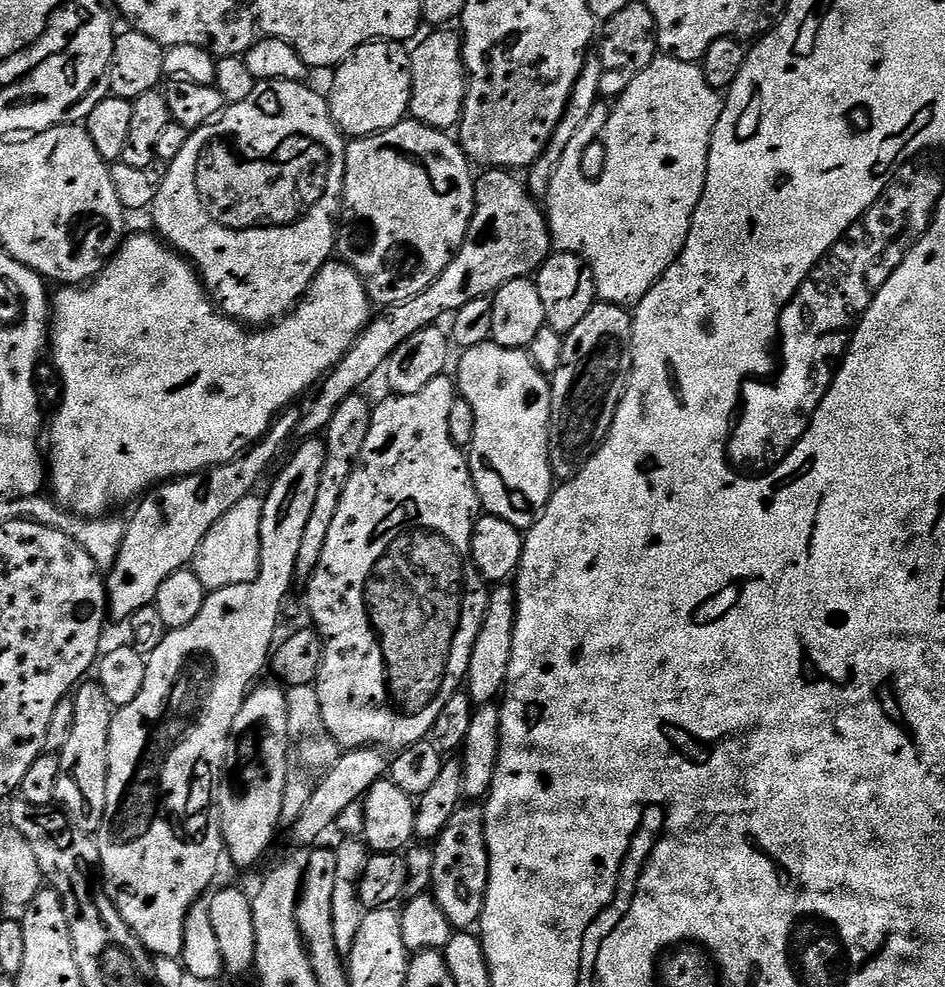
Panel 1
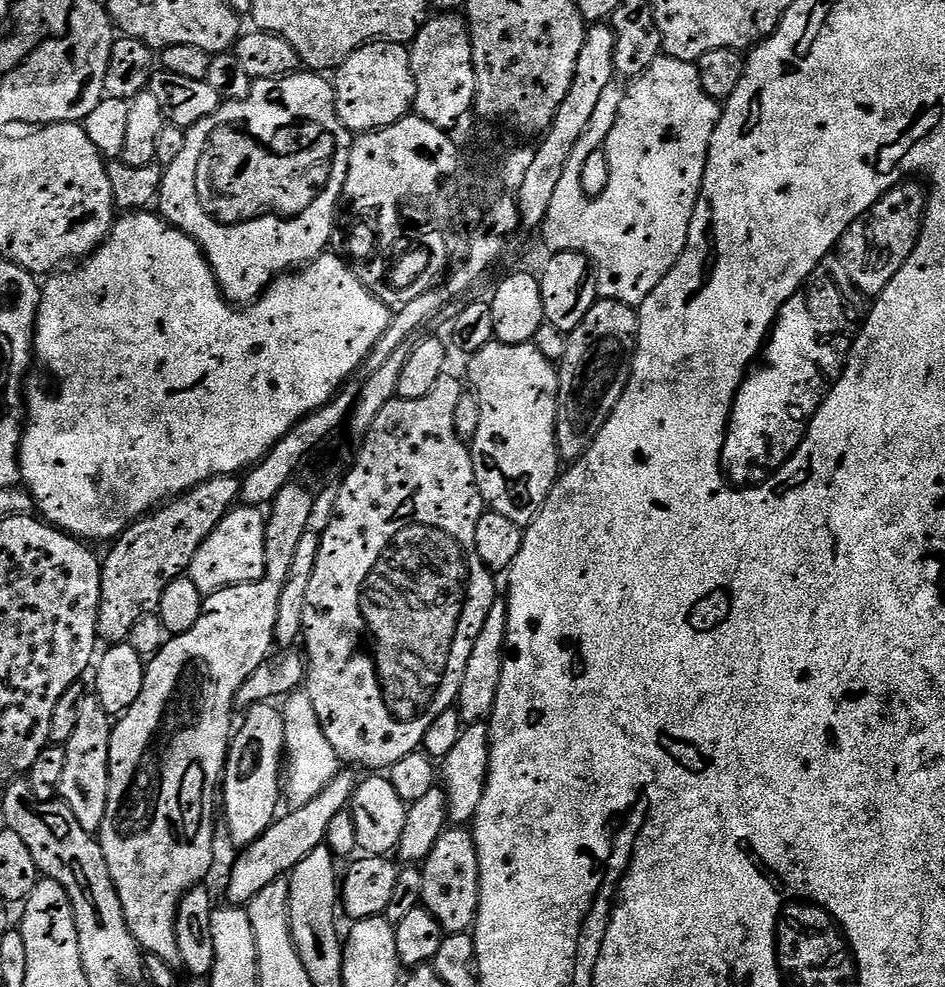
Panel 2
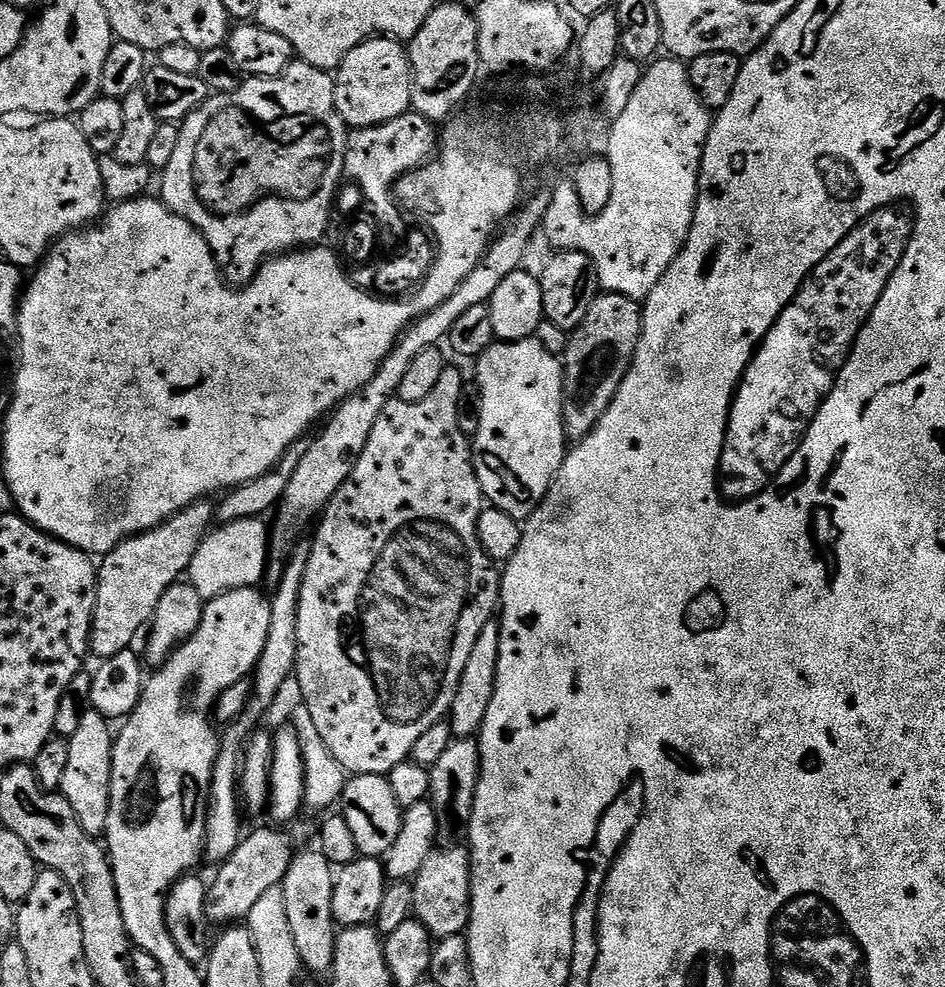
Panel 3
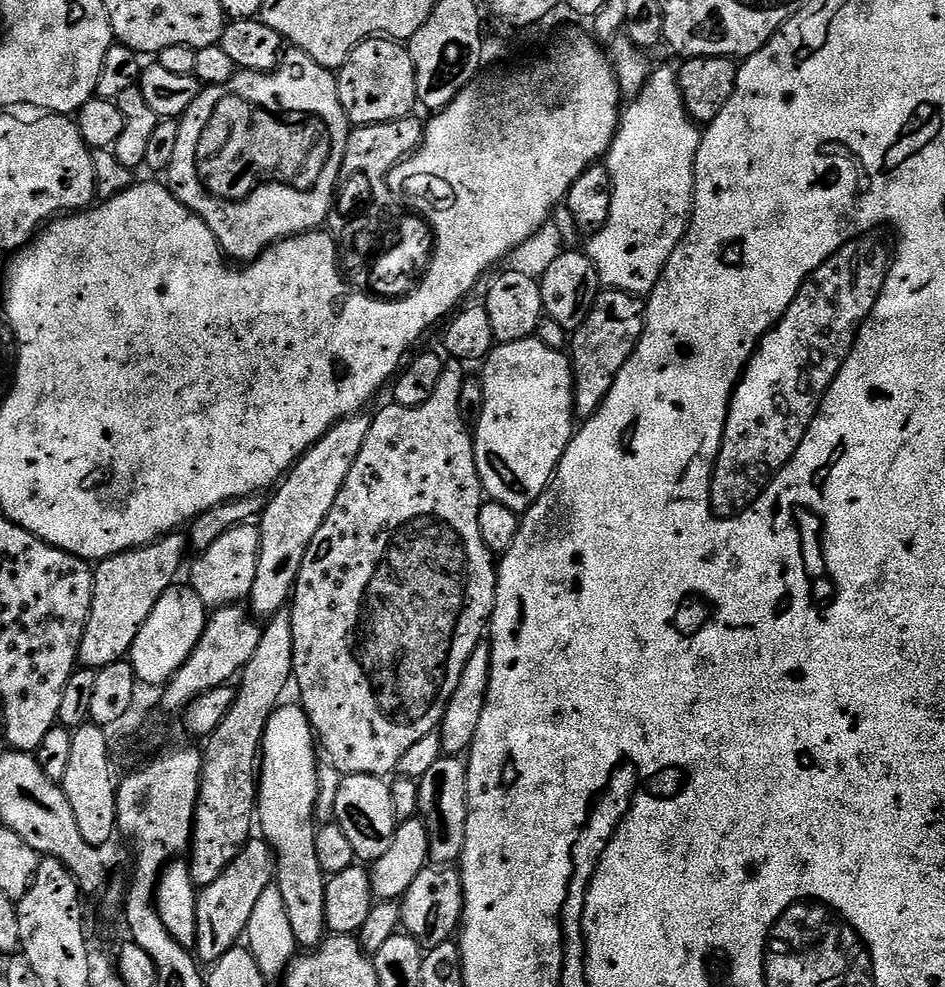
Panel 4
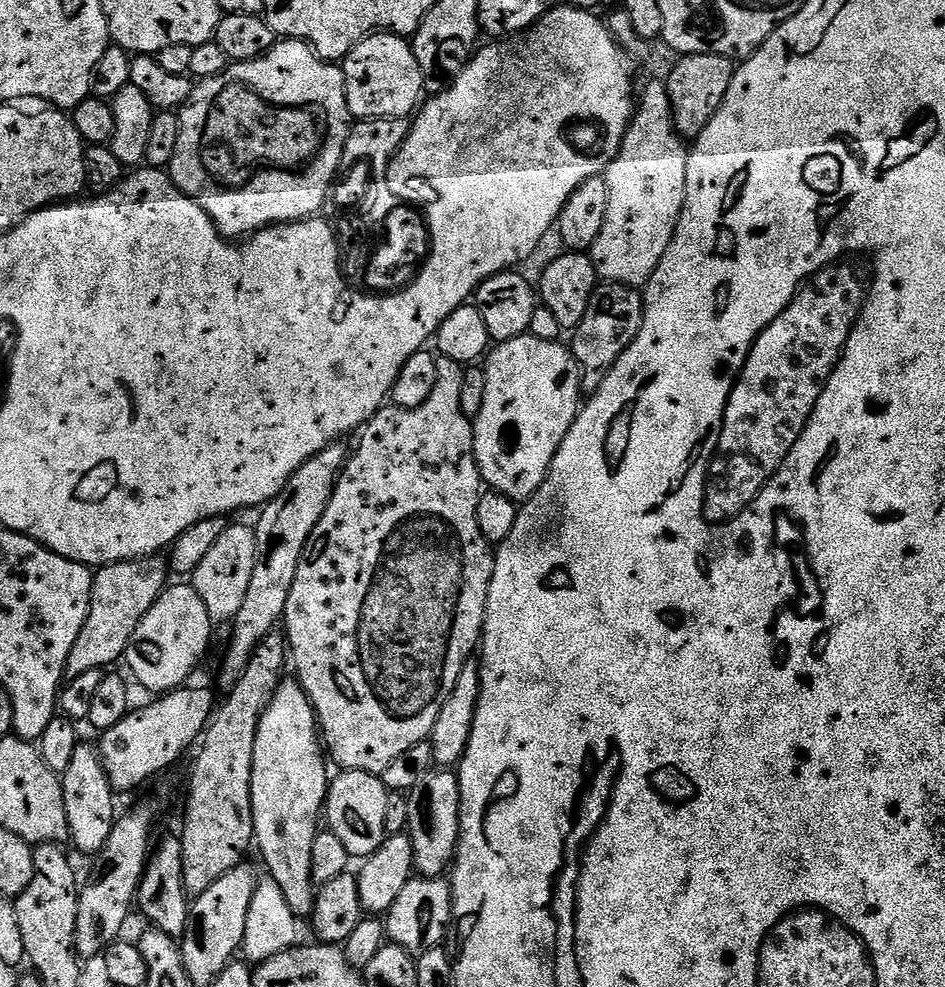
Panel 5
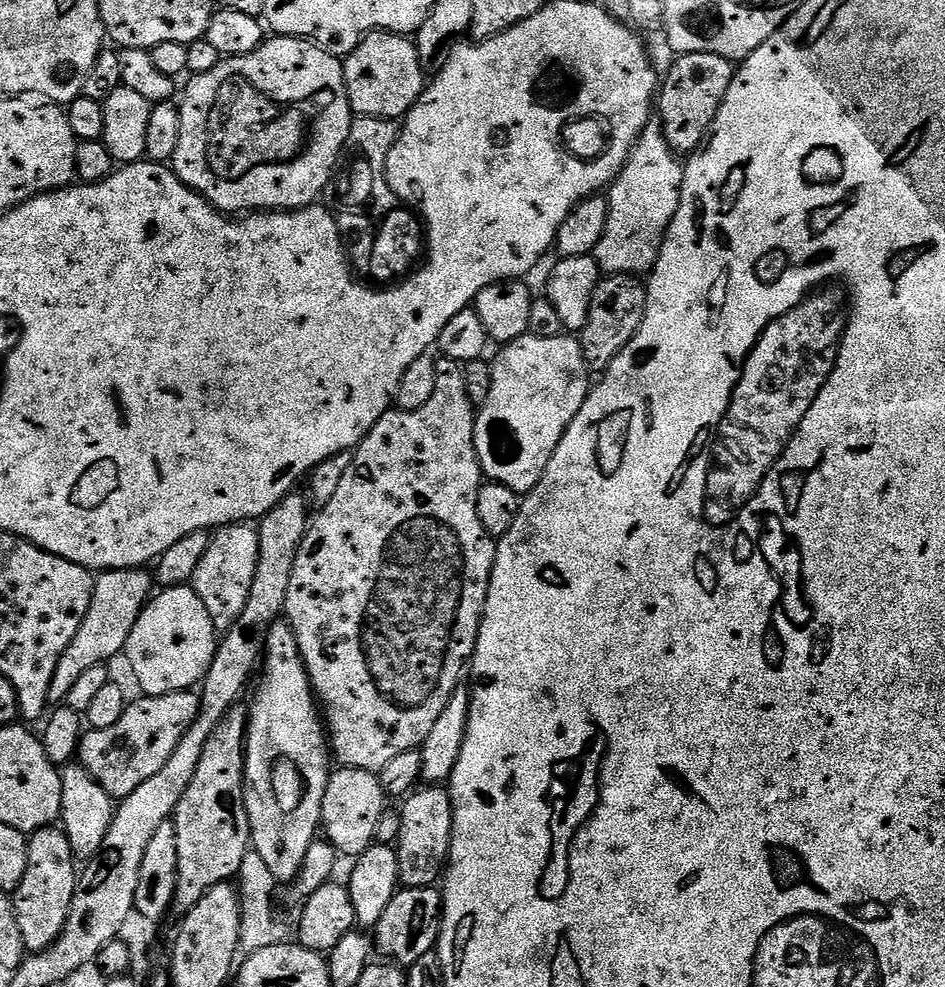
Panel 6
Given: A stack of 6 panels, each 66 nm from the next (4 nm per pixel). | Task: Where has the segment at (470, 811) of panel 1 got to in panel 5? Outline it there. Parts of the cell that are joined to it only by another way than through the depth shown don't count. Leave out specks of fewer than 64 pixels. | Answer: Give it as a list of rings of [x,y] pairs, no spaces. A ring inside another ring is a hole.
[[[413,878],[398,894],[394,906],[386,914],[384,930],[387,939],[413,954],[425,952],[427,948],[439,948],[445,943],[448,927],[453,927],[452,886],[444,878]]]

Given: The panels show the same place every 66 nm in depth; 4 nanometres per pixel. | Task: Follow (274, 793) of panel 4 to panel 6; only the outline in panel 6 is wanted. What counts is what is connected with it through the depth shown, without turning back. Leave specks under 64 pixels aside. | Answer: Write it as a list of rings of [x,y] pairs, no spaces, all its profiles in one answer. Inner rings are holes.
[[[277,622],[268,632],[259,680],[256,701],[250,704],[248,742],[244,746],[244,805],[252,831],[251,847],[262,854],[277,882],[291,882],[300,872],[302,862],[306,862],[306,850],[310,850],[322,828],[320,815],[330,775],[330,744],[312,683],[300,657],[296,635],[287,622]]]

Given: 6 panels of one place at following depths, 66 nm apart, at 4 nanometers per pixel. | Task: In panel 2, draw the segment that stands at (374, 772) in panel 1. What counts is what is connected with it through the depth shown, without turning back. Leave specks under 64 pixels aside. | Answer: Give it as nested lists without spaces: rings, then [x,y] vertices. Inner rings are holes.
[[[341,770],[334,782],[330,782],[330,786],[326,786],[326,790],[322,790],[322,794],[318,794],[318,798],[314,798],[306,806],[292,808],[288,813],[285,811],[269,826],[266,834],[262,834],[239,853],[240,857],[233,862],[232,873],[228,876],[229,905],[246,906],[255,896],[262,894],[262,890],[266,890],[270,882],[285,879],[298,866],[298,862],[306,858],[306,854],[325,843],[326,830],[330,830],[330,818],[345,811],[351,805],[352,795],[356,792],[357,777],[352,777],[348,772],[351,771]]]

